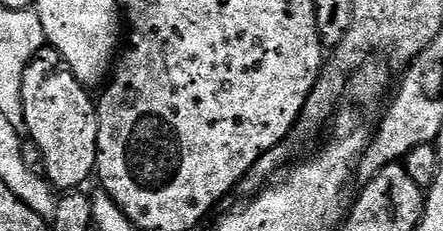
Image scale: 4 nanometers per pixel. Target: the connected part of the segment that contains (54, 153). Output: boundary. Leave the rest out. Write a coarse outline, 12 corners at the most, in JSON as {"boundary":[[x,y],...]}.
{"boundary":[[59,51],[23,75],[28,140],[54,190],[97,167],[97,107]]}

